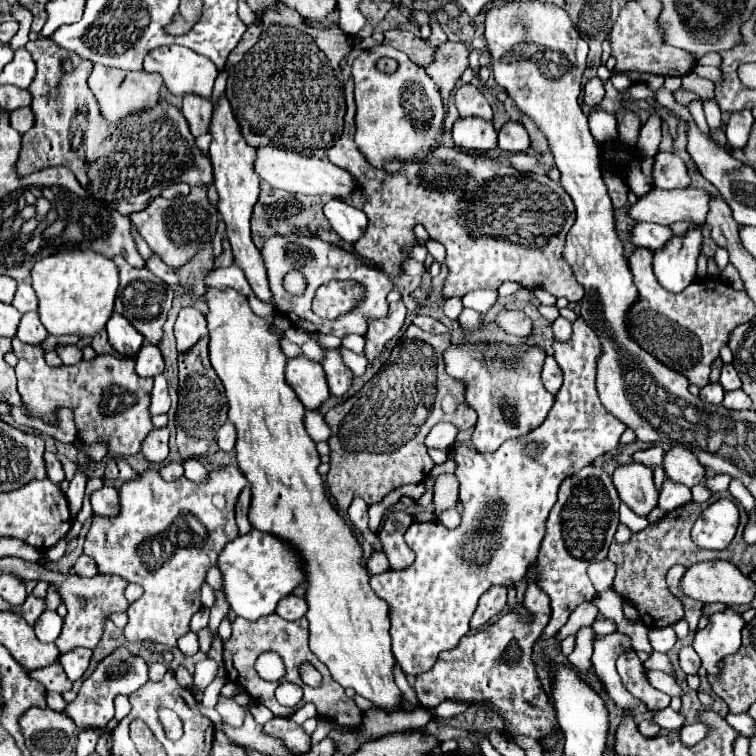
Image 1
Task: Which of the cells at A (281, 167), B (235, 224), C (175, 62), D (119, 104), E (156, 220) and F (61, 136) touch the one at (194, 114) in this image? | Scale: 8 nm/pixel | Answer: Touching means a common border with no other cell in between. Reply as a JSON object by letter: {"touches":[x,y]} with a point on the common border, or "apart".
{"A":"apart","B":{"touches":[211,120]},"C":{"touches":[196,95]},"D":"apart","E":"apart","F":{"touches":[187,124]}}

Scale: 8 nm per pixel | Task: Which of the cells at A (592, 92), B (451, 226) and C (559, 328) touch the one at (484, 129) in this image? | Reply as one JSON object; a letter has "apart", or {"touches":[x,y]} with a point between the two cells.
{"A":"apart","B":{"touches":[462,149]},"C":"apart"}

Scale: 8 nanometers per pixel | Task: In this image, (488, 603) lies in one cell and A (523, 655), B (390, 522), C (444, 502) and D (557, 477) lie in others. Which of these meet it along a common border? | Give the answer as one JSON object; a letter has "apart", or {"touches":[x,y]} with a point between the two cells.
{"A":{"touches":[480,628]},"B":"apart","C":"apart","D":{"touches":[478,600]}}

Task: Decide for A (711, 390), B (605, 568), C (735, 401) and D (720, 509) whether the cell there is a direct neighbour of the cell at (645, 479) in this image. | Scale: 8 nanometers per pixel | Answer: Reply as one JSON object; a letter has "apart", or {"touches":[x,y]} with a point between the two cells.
{"A":"apart","B":"apart","C":"apart","D":"apart"}

